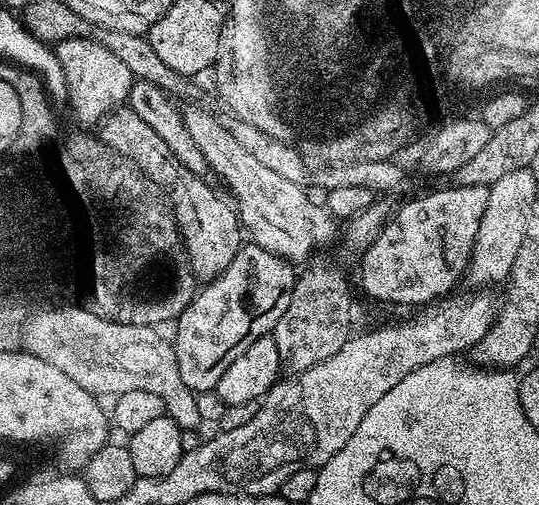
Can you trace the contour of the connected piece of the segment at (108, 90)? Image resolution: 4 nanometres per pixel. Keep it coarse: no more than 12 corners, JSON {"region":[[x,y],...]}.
{"region":[[91,38],[54,47],[66,101],[102,119],[128,101],[133,75]]}

